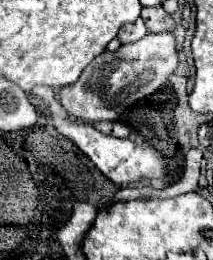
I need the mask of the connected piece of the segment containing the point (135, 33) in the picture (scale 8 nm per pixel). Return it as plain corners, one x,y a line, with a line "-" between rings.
138,19
138,21
134,21
134,23
126,23
126,25
122,25
120,31
118,31
120,43
134,43
134,41
142,39
144,35
146,35
146,25
144,25
142,19

